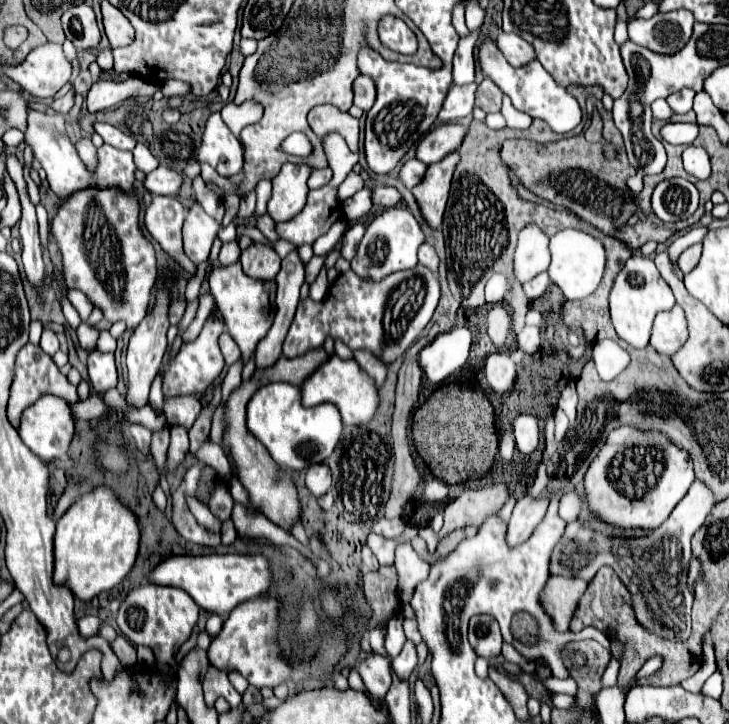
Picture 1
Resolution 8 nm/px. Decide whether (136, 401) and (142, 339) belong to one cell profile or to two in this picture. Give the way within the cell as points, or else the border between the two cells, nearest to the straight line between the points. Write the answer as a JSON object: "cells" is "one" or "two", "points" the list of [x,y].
{"cells":"one","points":[[143,370]]}

